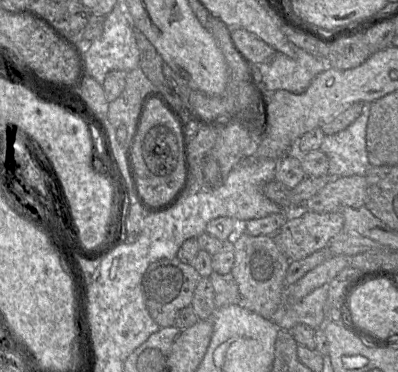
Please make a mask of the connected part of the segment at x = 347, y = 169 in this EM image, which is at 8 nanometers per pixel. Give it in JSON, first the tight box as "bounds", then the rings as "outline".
{"bounds":[320,104,370,178],"outline":[[[365,104],[359,117],[347,128],[324,136],[320,150],[328,157],[328,175],[332,178],[366,175],[370,167],[366,150],[368,119],[369,104]]]}

